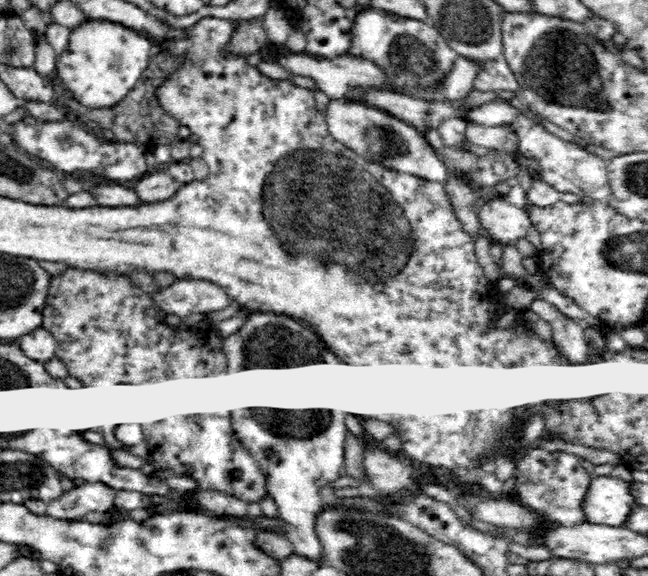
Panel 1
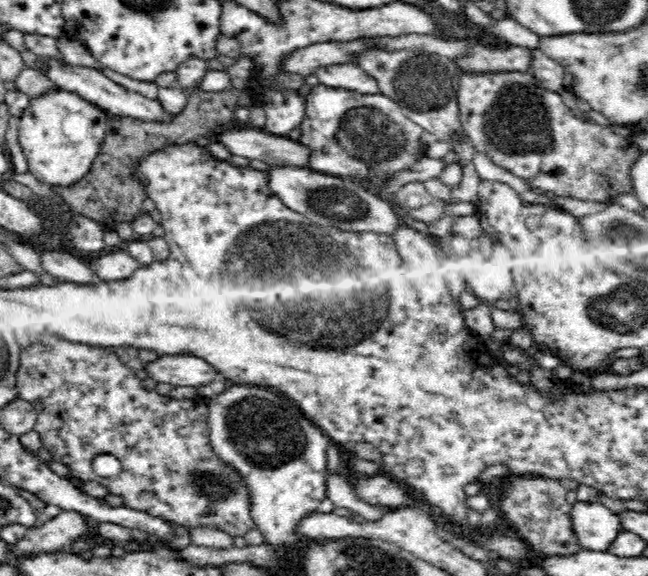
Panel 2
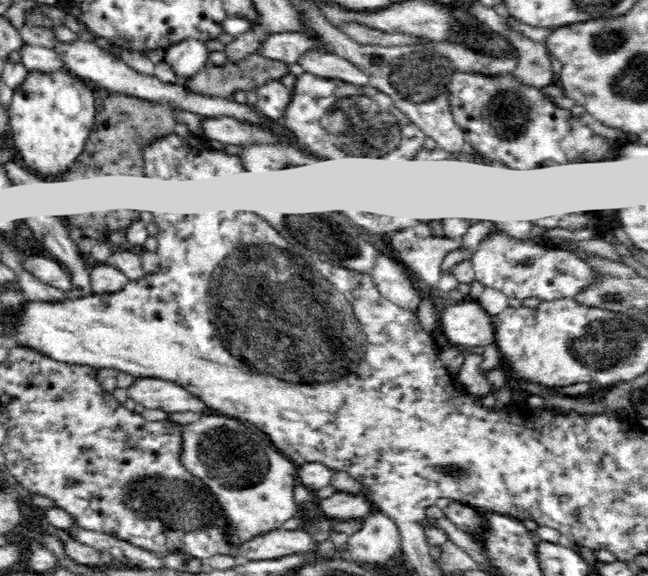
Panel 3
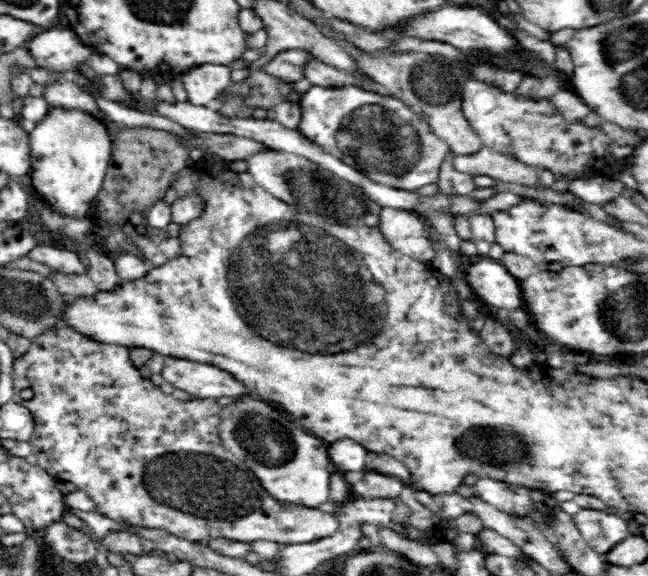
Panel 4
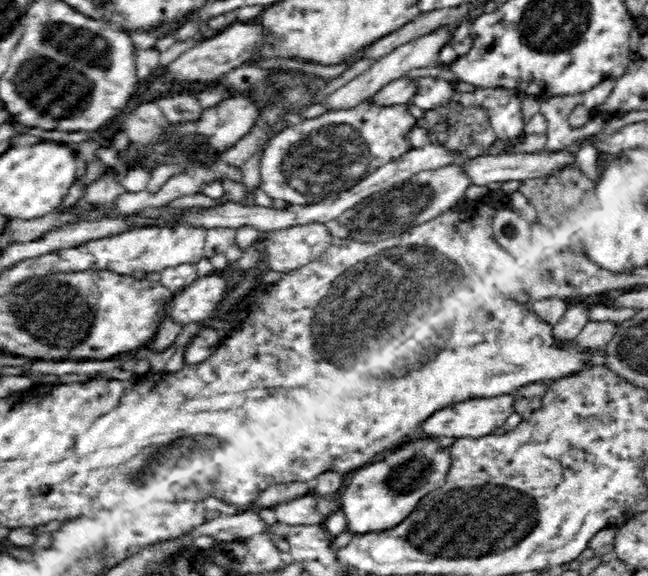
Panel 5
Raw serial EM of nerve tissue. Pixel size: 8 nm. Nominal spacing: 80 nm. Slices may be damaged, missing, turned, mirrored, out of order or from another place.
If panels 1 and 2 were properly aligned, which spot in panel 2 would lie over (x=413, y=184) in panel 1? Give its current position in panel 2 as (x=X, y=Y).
(x=372, y=241)

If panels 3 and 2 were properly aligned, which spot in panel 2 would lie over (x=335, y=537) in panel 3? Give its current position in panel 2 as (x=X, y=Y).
(x=377, y=520)

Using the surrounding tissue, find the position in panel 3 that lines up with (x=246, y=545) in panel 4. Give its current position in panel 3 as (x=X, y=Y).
(x=211, y=564)

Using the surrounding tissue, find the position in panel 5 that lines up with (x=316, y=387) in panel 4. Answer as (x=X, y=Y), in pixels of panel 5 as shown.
(x=364, y=416)

